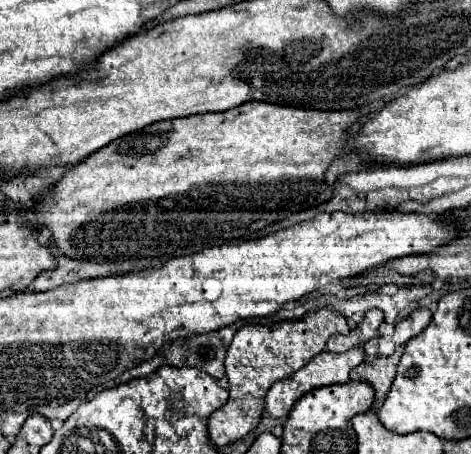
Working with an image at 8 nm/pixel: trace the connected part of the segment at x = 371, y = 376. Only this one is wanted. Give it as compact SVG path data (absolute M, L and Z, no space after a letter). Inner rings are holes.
M398 348L392 356L386 356L386 358L378 356L370 362L364 362L350 370L350 380L368 382L376 392L376 400L382 402L390 390L392 380L394 380L400 356L402 356L402 348Z

